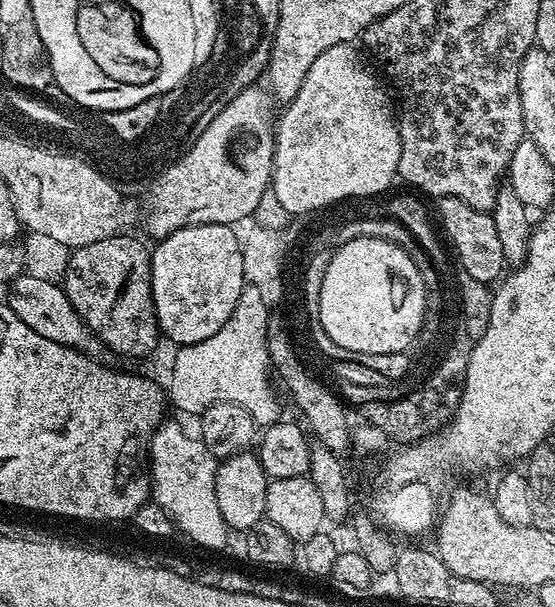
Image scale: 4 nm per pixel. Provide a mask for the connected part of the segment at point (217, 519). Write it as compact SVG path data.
M166 420L153 431L149 441L147 468L151 501L169 516L197 545L205 549L221 549L229 541L231 530L215 503L215 475L218 458L207 451L200 436L188 433L177 421Z

